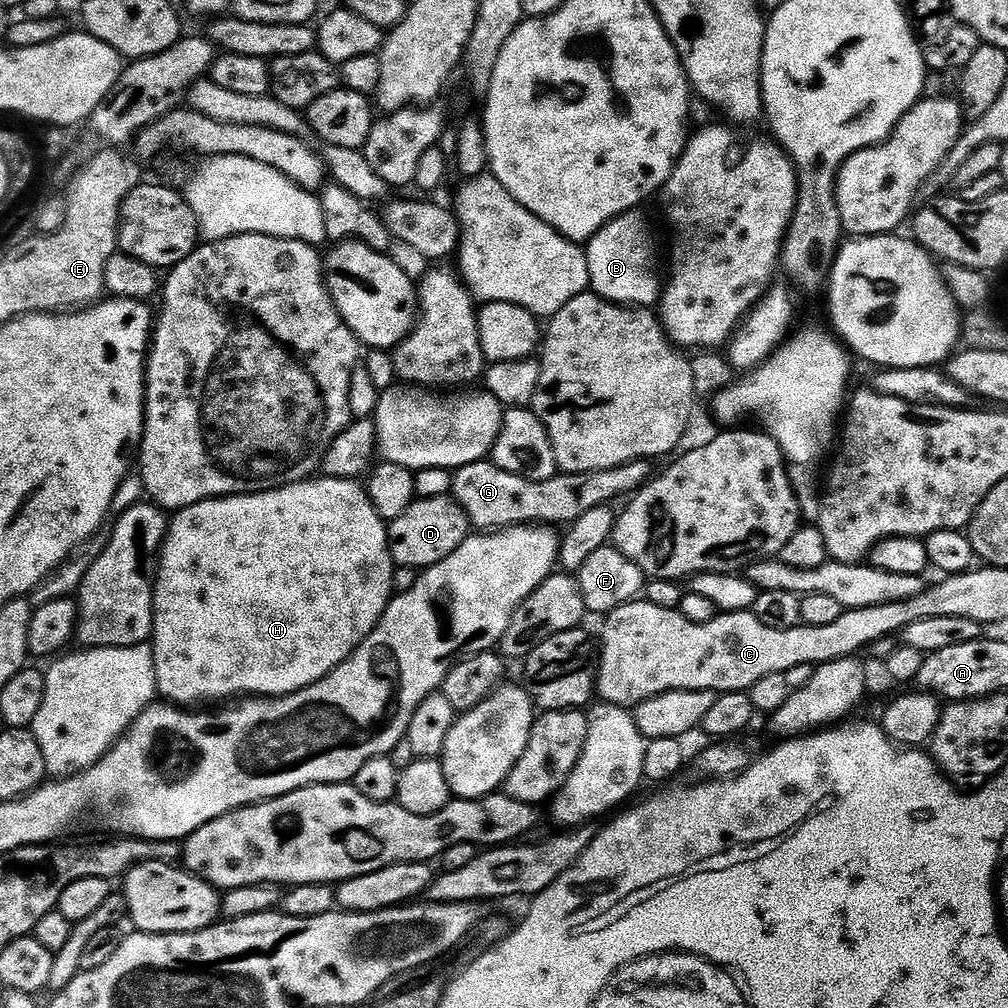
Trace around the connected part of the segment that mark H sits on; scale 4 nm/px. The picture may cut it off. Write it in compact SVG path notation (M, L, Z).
M309 478L298 484L287 484L285 488L272 488L269 492L203 500L189 508L180 508L171 517L154 577L154 630L150 641L156 663L156 687L165 701L177 706L196 706L199 700L220 700L239 692L252 692L248 694L256 698L288 696L330 674L371 634L394 595L394 561L388 548L385 521L372 509L367 491L358 485L356 480Z

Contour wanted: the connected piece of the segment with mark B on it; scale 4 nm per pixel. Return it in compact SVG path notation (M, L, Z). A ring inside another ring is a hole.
M633 210L616 217L594 233L586 244L586 262L590 266L590 288L611 304L651 309L662 295L662 272L656 269L656 240L643 211Z

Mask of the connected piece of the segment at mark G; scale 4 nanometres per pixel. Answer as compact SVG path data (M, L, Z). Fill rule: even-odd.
M485 458L455 469L451 495L468 515L469 525L476 530L516 528L520 524L571 526L586 510L603 504L611 505L623 492L635 494L653 475L648 460L631 460L610 470L558 474L549 480L527 480L510 474Z

